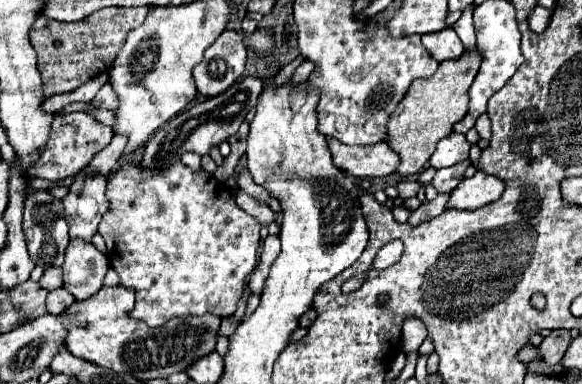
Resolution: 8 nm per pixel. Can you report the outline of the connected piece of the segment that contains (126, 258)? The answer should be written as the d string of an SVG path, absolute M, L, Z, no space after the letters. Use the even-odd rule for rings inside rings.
M126 161L112 173L106 197L110 199L110 209L104 213L98 233L106 241L110 267L120 275L120 285L136 291L136 305L130 317L150 327L160 327L172 317L188 319L204 313L218 317L234 315L246 277L256 267L260 223L236 205L234 193L224 183L206 171L192 171L182 161L176 161L168 169L150 171L136 161Z

